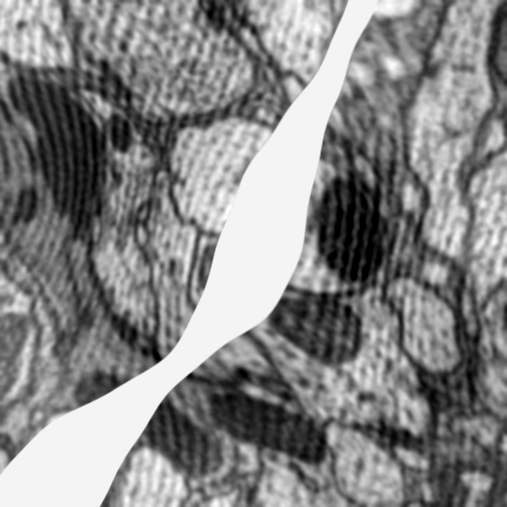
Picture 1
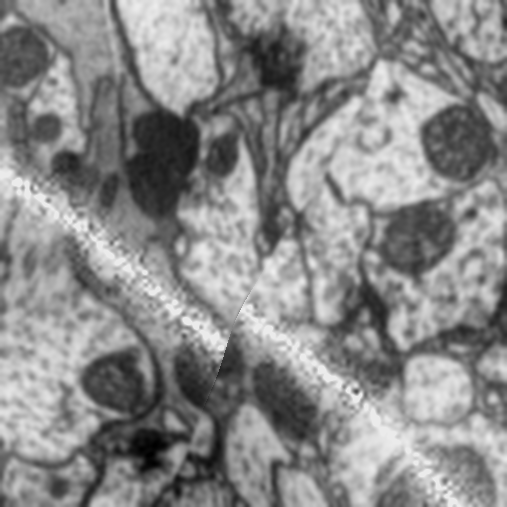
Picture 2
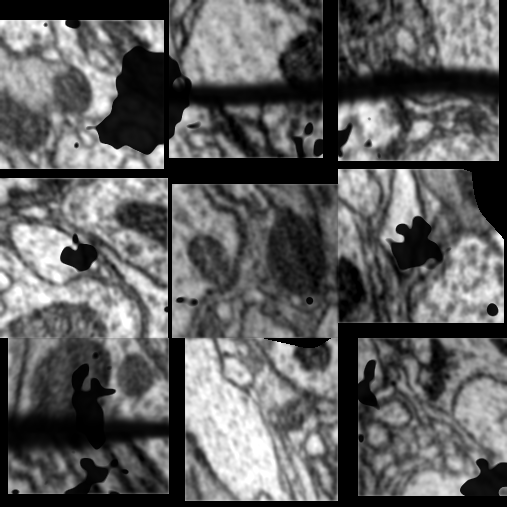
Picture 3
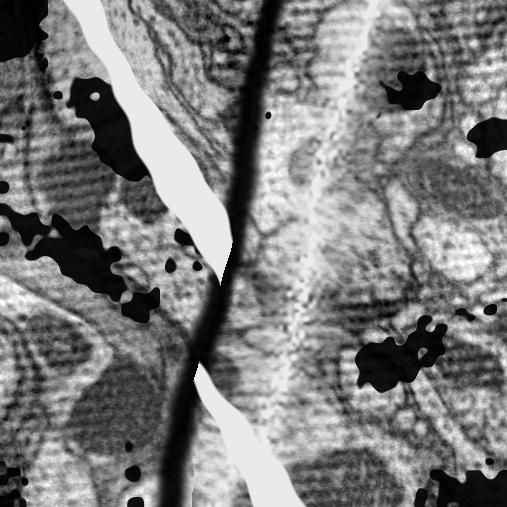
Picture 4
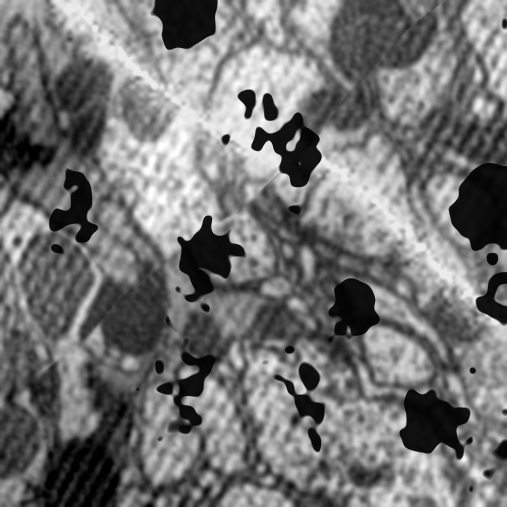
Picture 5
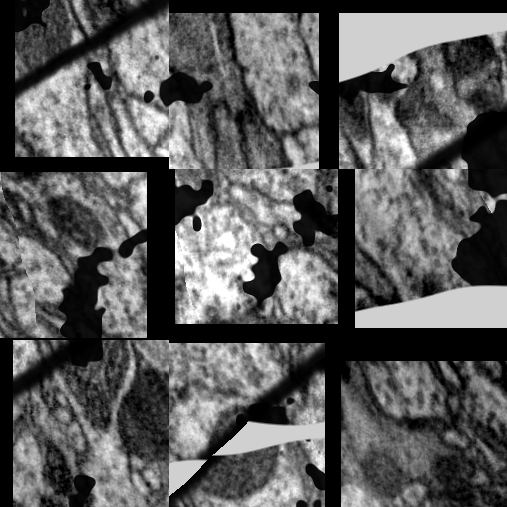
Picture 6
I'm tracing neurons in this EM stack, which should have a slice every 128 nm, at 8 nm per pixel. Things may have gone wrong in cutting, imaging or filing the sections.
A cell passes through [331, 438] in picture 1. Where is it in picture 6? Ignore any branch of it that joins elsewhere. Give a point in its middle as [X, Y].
[34, 272]

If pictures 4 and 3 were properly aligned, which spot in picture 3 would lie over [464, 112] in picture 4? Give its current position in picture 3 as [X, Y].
[414, 7]

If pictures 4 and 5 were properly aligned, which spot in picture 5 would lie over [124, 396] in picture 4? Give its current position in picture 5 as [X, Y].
[134, 296]

